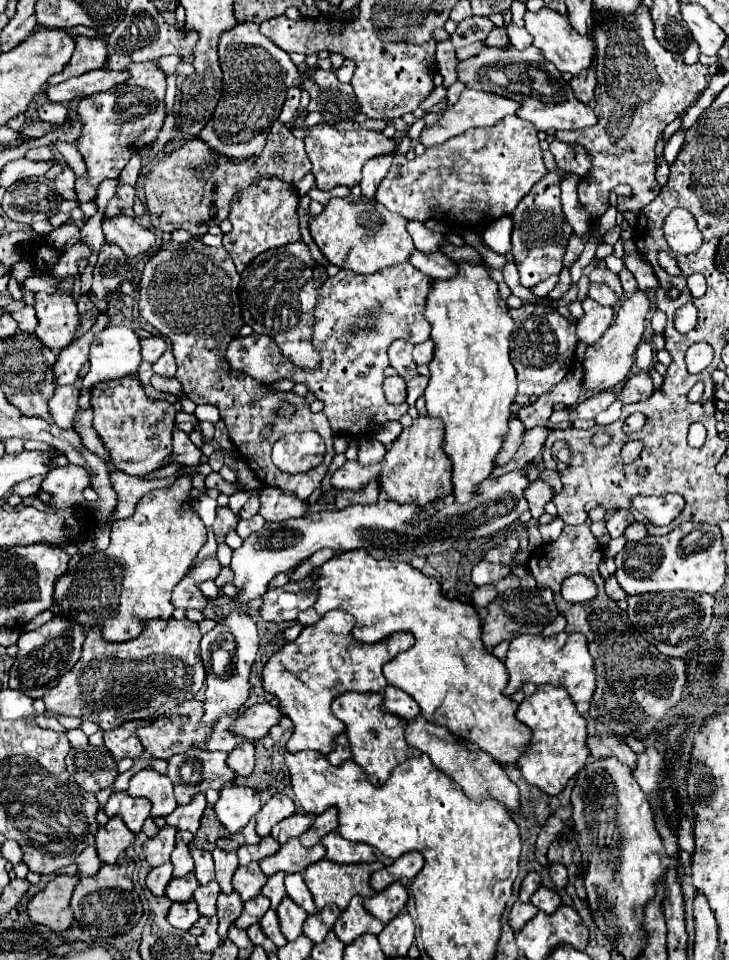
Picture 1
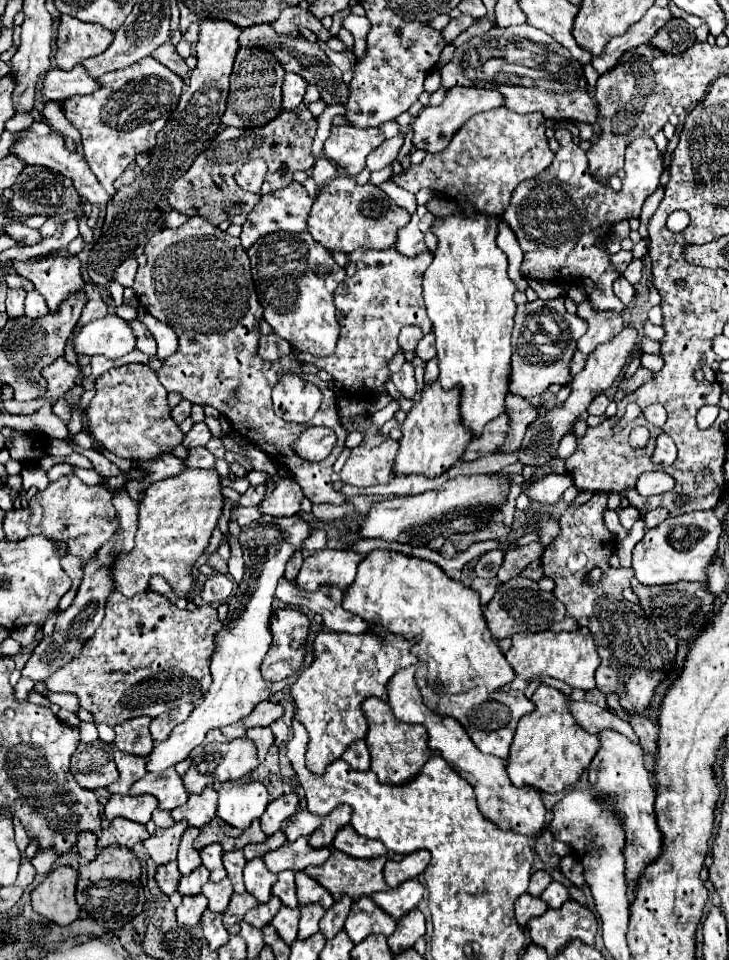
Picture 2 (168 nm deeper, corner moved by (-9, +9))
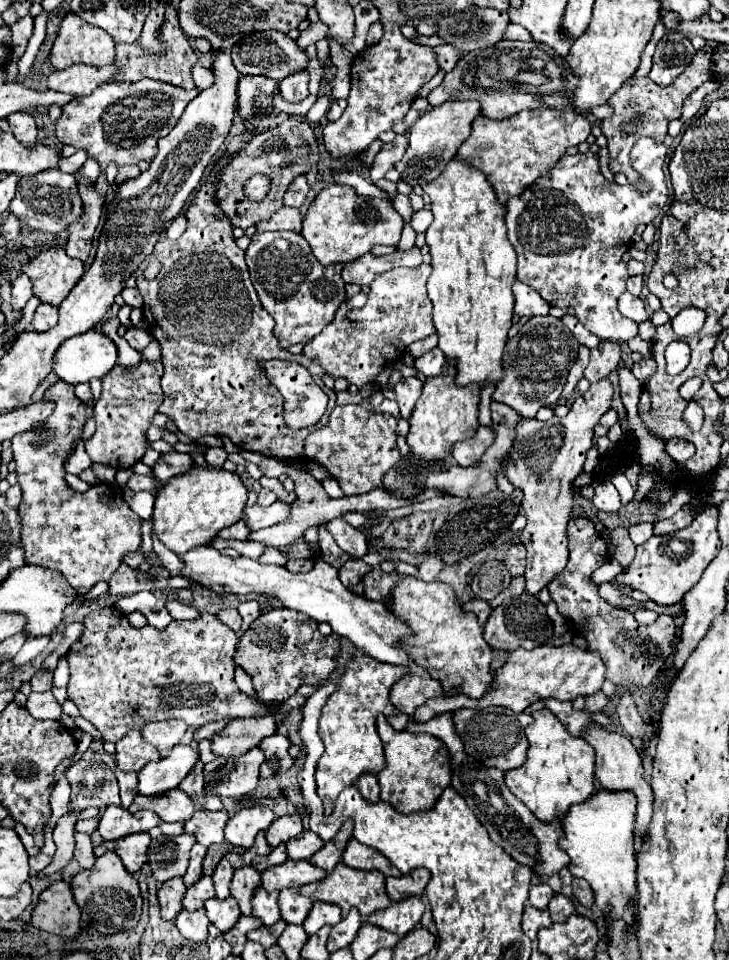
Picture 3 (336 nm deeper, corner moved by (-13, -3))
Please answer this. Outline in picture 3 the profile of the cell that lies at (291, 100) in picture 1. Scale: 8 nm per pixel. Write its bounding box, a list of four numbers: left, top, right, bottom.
[279,72,309,102]

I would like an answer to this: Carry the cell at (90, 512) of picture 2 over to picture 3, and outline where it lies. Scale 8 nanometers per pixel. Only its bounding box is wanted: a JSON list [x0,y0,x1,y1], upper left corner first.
[13,380,141,596]

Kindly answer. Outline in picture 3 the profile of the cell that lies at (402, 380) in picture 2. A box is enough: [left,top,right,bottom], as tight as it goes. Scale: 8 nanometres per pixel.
[393,376,423,420]

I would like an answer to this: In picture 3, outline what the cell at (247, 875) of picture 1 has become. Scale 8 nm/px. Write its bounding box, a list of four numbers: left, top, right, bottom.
[251,886,281,926]

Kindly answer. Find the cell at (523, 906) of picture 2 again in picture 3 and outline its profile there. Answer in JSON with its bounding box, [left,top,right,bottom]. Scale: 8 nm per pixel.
[523,904,553,942]

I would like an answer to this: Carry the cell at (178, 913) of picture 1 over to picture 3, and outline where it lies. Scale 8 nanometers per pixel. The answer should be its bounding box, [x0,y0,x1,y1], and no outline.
[175,908,209,942]

